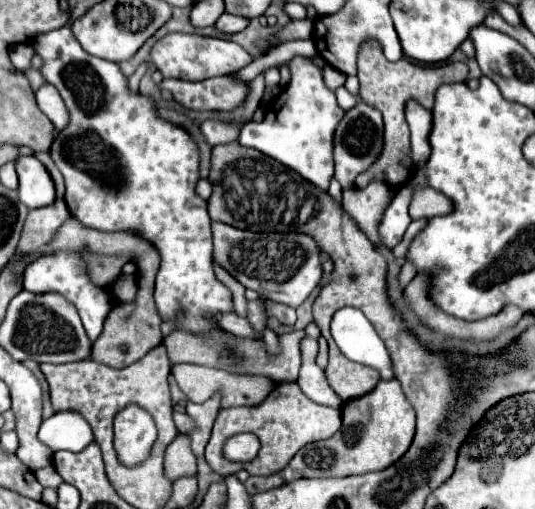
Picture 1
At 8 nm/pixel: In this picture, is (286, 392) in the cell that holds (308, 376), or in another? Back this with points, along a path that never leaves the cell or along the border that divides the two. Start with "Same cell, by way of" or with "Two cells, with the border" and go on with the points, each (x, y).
Two cells, with the border (297, 382), (299, 387), (302, 388), (303, 393), (309, 399), (315, 401), (315, 403), (320, 403), (327, 407), (340, 408)

